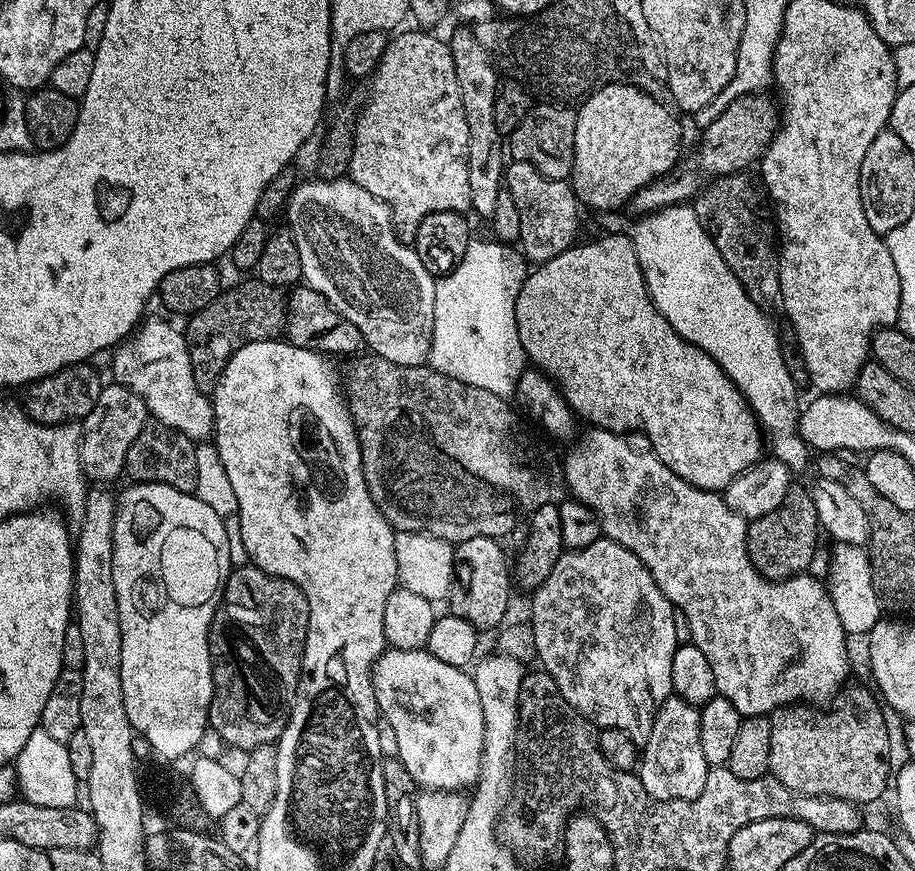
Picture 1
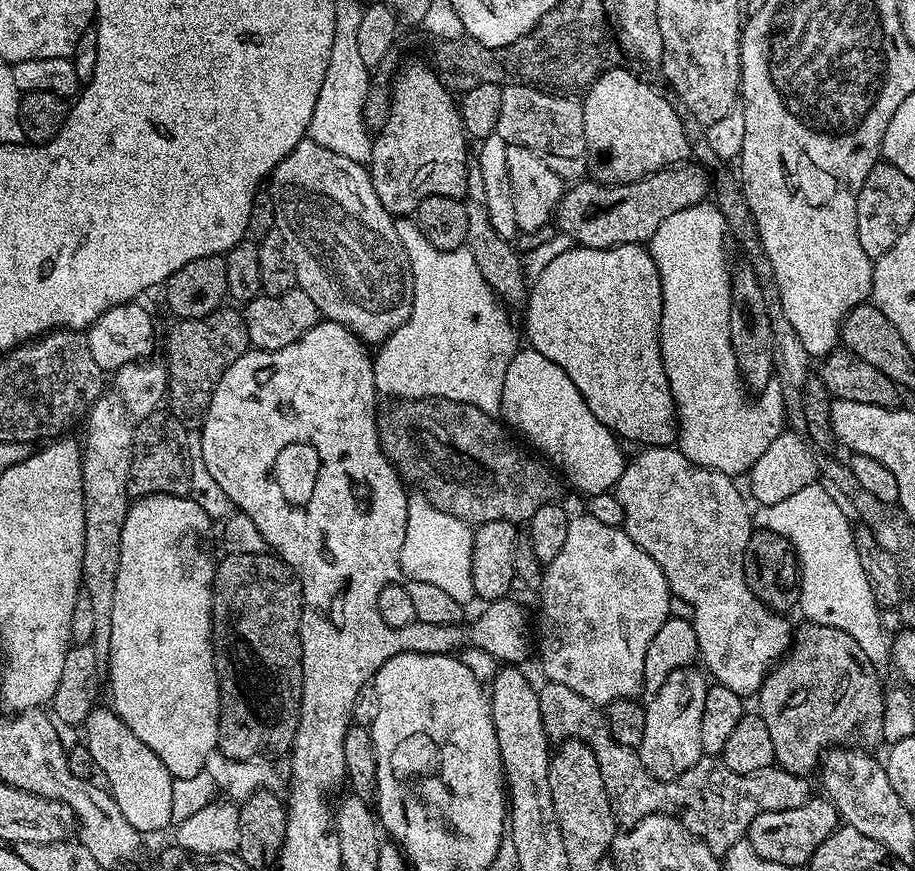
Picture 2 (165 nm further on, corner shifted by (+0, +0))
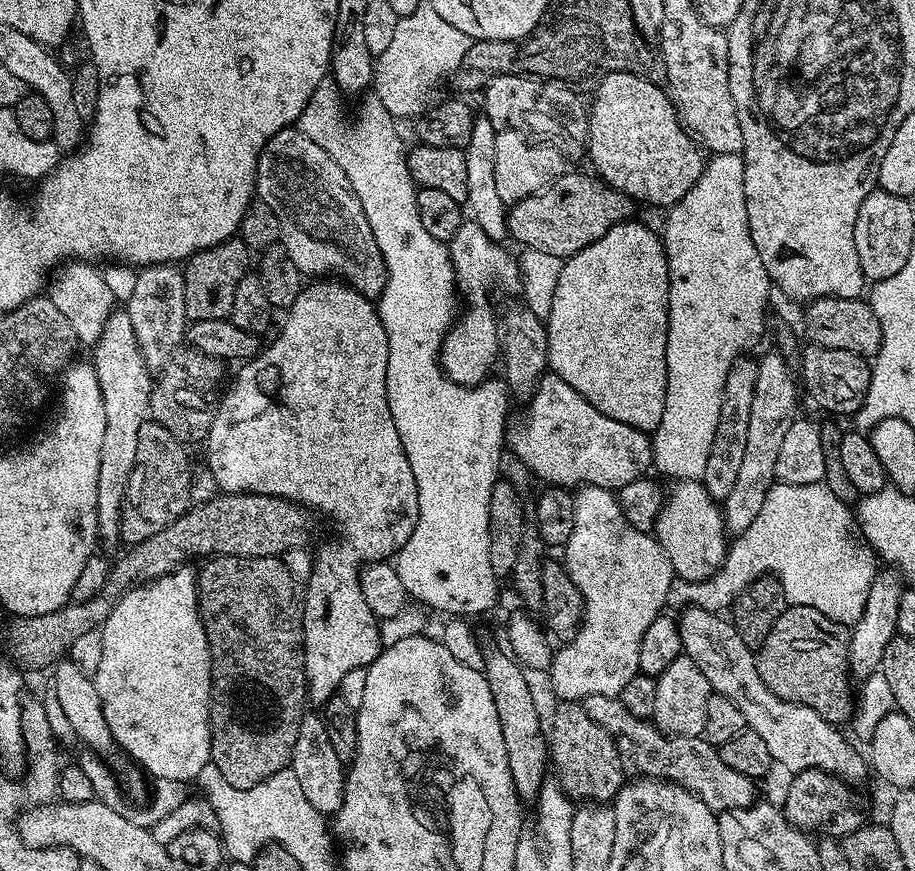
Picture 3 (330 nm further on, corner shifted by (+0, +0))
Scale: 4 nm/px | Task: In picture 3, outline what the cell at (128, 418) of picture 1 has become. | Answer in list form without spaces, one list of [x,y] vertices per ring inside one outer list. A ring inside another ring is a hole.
[[[150,264],[137,272],[140,273],[132,284],[126,311],[134,326],[134,336],[138,338],[146,366],[149,370],[159,370],[166,366],[166,362],[181,347],[186,336],[189,319],[184,301],[184,274],[176,264]]]

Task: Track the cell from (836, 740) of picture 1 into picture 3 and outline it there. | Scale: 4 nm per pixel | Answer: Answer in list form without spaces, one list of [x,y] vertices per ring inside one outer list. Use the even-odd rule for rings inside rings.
[[[793,604],[785,607],[766,642],[756,652],[756,669],[762,682],[766,682],[778,698],[810,706],[837,726],[847,725],[854,716],[854,692],[844,685],[848,672],[849,635],[845,625],[832,621],[822,611]]]

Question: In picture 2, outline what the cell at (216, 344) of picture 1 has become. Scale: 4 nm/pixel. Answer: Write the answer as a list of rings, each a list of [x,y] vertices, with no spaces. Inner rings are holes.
[[[221,306],[202,318],[180,320],[168,336],[168,396],[170,411],[178,419],[203,421],[210,406],[210,395],[222,374],[238,357],[249,351],[248,331],[243,315],[229,306]]]

